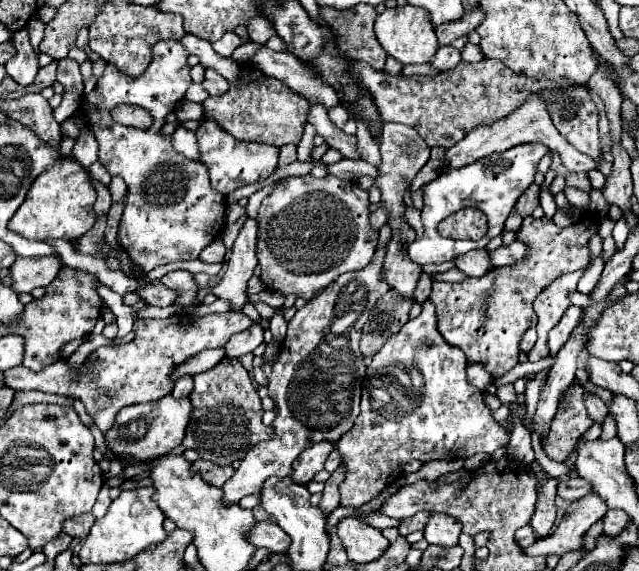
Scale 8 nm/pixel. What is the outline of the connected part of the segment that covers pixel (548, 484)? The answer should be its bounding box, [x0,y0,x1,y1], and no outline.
[531,475,559,539]

